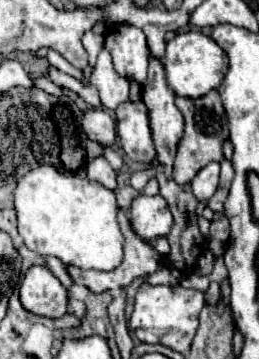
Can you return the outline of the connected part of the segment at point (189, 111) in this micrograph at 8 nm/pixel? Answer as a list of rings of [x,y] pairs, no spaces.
[[[216,90],[202,98],[180,98],[176,96],[176,106],[184,116],[184,136],[178,142],[178,152],[174,158],[174,180],[178,184],[188,184],[208,162],[220,160],[220,138],[226,138],[226,112]]]

